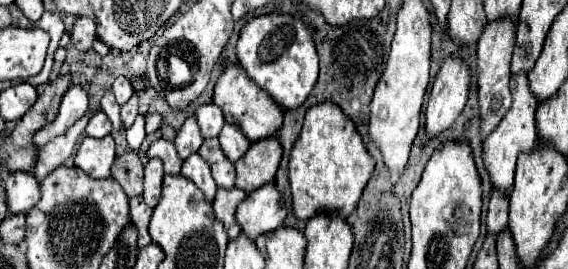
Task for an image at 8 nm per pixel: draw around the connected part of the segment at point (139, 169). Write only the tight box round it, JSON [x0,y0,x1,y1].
[111,152,143,198]

